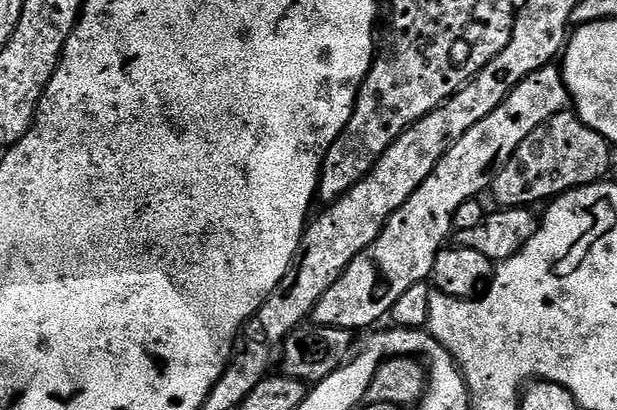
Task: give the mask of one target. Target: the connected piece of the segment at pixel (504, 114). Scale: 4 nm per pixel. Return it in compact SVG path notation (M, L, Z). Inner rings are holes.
M555 64L542 67L531 73L513 91L503 103L482 123L474 123L458 143L446 151L446 155L434 167L434 171L394 211L394 215L388 217L386 227L358 256L353 259L342 271L342 275L332 284L330 291L322 295L322 299L312 308L311 320L317 325L329 325L330 327L342 327L359 331L359 329L371 330L375 321L380 321L391 314L394 303L398 298L414 287L414 283L428 281L432 275L434 259L438 259L440 250L445 248L447 239L453 232L452 216L462 203L471 201L481 196L480 192L491 186L496 172L506 164L510 155L546 119L550 119L555 113L565 112L569 104L568 88L564 85L564 74Z

